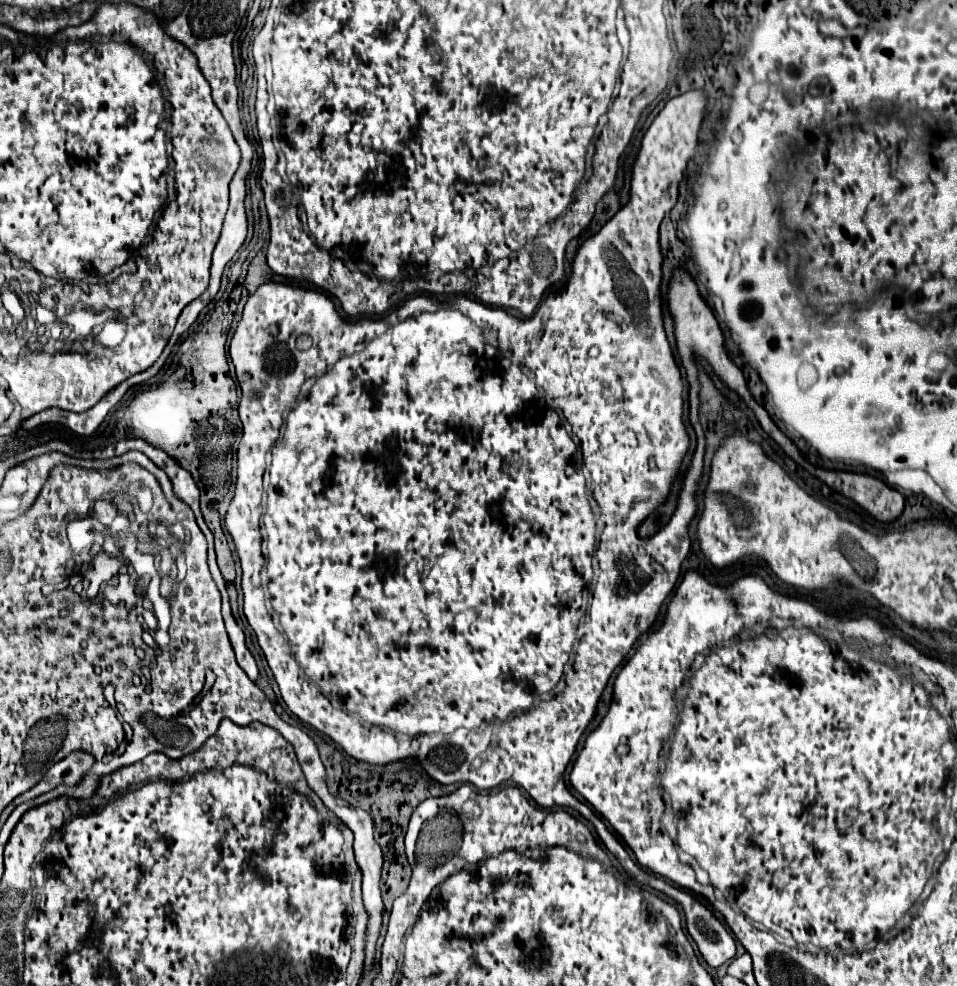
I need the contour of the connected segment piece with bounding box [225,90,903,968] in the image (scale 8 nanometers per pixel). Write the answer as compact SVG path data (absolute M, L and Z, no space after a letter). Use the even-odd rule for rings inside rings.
M689 90L689 92L685 92L685 94L681 94L681 96L675 96L675 98L671 98L671 100L669 100L669 102L667 102L667 104L665 104L665 108L663 108L663 110L661 110L661 112L659 112L659 116L657 116L657 118L655 118L655 120L653 120L653 124L651 124L651 126L649 126L649 130L647 130L647 132L645 132L645 136L643 136L643 140L641 140L641 150L639 150L639 154L637 154L637 158L635 158L635 162L633 162L633 170L631 170L631 198L629 198L629 202L627 202L627 204L625 204L625 206L623 206L623 208L621 208L621 210L619 210L619 212L617 212L617 214L615 214L615 216L613 216L613 218L611 218L611 220L609 220L609 222L607 222L607 224L605 224L605 226L603 226L603 228L601 228L601 230L599 230L599 232L597 232L597 234L593 234L593 236L591 236L591 238L587 238L587 240L585 240L585 242L583 242L583 244L581 244L581 246L579 246L579 250L577 250L577 254L575 254L575 258L573 258L573 264L571 264L571 276L569 276L569 280L567 280L567 284L565 284L565 290L563 290L563 292L559 292L559 294L549 294L549 296L547 296L547 298L545 298L545 300L543 300L543 302L541 302L541 306L539 306L539 308L537 308L537 312L535 312L535 314L533 314L533 316L529 316L529 318L515 318L515 316L512 316L512 315L510 315L510 314L508 314L508 313L507 313L507 312L505 312L505 311L504 311L504 310L501 310L501 309L500 309L500 308L491 308L491 307L488 307L488 306L486 306L486 305L484 305L484 304L482 304L482 303L480 303L480 302L477 302L477 301L476 301L476 300L474 300L474 299L472 299L472 298L468 298L468 297L466 297L466 296L462 296L462 295L458 295L458 296L457 296L457 297L456 297L456 298L453 298L453 300L447 300L447 302L443 302L443 304L441 304L441 308L439 308L439 310L435 310L435 312L419 312L419 314L415 314L415 312L413 312L413 314L411 314L411 312L409 312L409 316L407 316L407 318L399 318L399 316L401 316L401 310L399 310L399 314L397 314L397 316L395 316L395 324L391 324L391 326L389 326L389 324L387 324L387 318L385 318L385 320L369 320L369 318L361 318L361 320L355 320L355 322L351 322L351 320L343 320L343 318L341 318L341 316L339 316L339 312L337 312L337 310L335 310L335 304L333 304L333 302L331 302L331 300L329 300L329 298L327 298L327 296L325 296L325 294L321 294L321 292L317 292L317 290L309 290L309 288L303 288L303 286L295 286L295 284L279 284L279 282L265 282L265 284L261 284L261 286L259 286L259 288L257 288L257 290L255 290L255 292L253 292L253 294L251 294L251 296L249 296L249 300L247 300L247 304L245 304L245 310L243 310L243 316L241 316L241 320L239 320L239 324L237 324L237 328L235 328L235 334L233 334L233 338L231 338L231 344L229 344L229 356L231 356L231 362L233 362L233 364L235 364L235 372L237 372L237 380L239 380L239 386L241 386L241 400L239 400L239 408L237 408L237 410L239 410L239 418L241 418L241 422L243 422L243 432L245 432L245 440L241 440L241 442L239 442L239 448L237 448L237 482L235 482L235 496L233 496L233 500L231 500L231 504L229 504L229 508L227 508L227 514L225 514L225 528L227 528L227 532L229 532L229 534L231 534L231 538L233 538L233 544L235 544L235 550L237 550L237 554L239 554L239 562L241 562L241 570L243 570L243 580L241 580L241 588L243 588L243 596L245 596L245 602L243 602L243 612L245 612L245 618L247 618L247 622L249 622L249 624L251 624L251 628L253 628L253 630L255 630L255 634L257 634L257 640L259 640L259 646L261 646L261 648L263 648L263 652L265 652L265 658L267 658L267 662L268 662L268 665L269 665L269 667L270 667L270 668L271 668L271 670L272 670L272 672L273 672L273 676L274 676L274 678L275 678L275 680L277 680L277 684L279 684L279 690L281 690L281 698L283 698L283 700L285 700L285 704L287 704L287 708L289 708L289 710L291 710L291 712L293 712L293 714L295 714L295 716L299 716L299 718L301 718L301 720L303 720L303 722L307 722L307 724L311 724L311 726L313 726L313 728L317 728L317 730L319 730L319 732L323 732L323 734L327 734L327 736L329 736L329 738L331 738L331 740L333 740L333 742L335 742L335 744L339 744L339 746L341 746L341 748L343 748L343 750L345 750L345 752L347 752L347 754L349 754L349 756L353 756L353 758L355 758L355 760L359 760L359 762L367 762L367 764L375 764L375 766L387 766L387 764L391 764L391 762L399 762L399 760L409 760L409 758L411 758L411 760L415 760L415 758L417 758L417 760L419 760L419 764L421 764L421 768L423 768L423 770L425 770L425 772L427 772L427 774L429 774L429 776L431 776L431 778L433 778L433 780L437 780L437 782L439 782L439 784L445 784L445 786L447 786L447 784L457 784L457 782L469 782L469 784L473 784L473 786L477 786L477 788L479 788L479 790L491 790L491 788L497 788L497 786L499 786L499 784L503 784L503 782L515 782L515 784L517 784L517 786L521 786L521 788L525 788L525 790L527 790L527 792L529 792L529 794L533 794L533 800L535 800L535 802L537 802L537 804L539 804L539 806L541 806L541 808L553 808L553 806L559 806L559 808L573 808L573 810L577 810L577 812L579 812L579 814L581 814L581 816L583 816L583 818L585 818L585 820L589 820L589 822L591 822L591 824L593 824L593 826L595 826L595 830L597 830L597 836L599 836L599 838L601 838L601 842L603 842L603 844L605 844L605 846L607 846L607 848L609 848L609 852L611 852L611 854L613 854L613 856L615 856L615 858L617 858L617 860L619 860L619 862L621 862L621 866L623 866L623 868L625 868L625 870L627 870L627 874L629 874L629 876L631 876L631 878L633 878L633 880L635 880L635 882L639 882L639 884L645 884L645 886L651 886L651 888L653 888L653 890L659 890L659 892L663 892L663 894L667 894L667 896L671 896L671 898L673 898L673 900L675 900L675 902L679 902L679 904L681 904L681 906L683 906L683 912L685 912L685 918L687 918L687 930L689 930L689 934L691 934L691 938L693 938L693 940L695 940L695 944L697 944L697 948L699 948L699 952L701 952L701 956L703 956L703 960L705 960L705 962L707 962L707 964L709 964L709 966L711 966L711 968L719 968L719 966L723 966L723 964L725 964L725 962L729 962L729 960L731 960L731 958L733 958L733 956L735 956L735 940L733 940L733 936L731 936L731 932L729 932L729 930L727 930L727 928L725 928L725 926L723 926L723 924L721 924L721 922L719 922L719 920L717 920L717 918L715 918L715 916L713 916L713 912L711 912L711 910L709 910L709 908L707 908L707 906L703 906L703 904L701 904L701 902L699 902L699 900L697 900L697 898L695 898L695 896L693 896L693 894L689 894L689 892L685 892L685 890L683 890L683 888L677 888L677 886L675 886L675 884L671 884L671 882L667 882L667 880L661 880L661 878L659 878L659 876L655 876L655 874L649 874L649 872L647 872L647 870L643 870L643 868L639 868L639 866L637 866L637 864L635 864L635 862L633 862L633 860L631 860L631 856L629 856L629 854L627 854L627 850L625 850L625 848L623 848L623 844L621 844L621 840L619 840L619 838L617 838L617 836L615 836L615 834L611 834L611 832L609 832L609 830L607 830L607 826L605 826L605 824L603 824L603 820L601 820L601 818L599 818L599 816L597 816L597 814L595 814L595 812L593 812L593 810L591 810L591 808L589 808L589 806L585 806L585 804L583 804L583 802L579 802L579 800L577 800L577 798L575 798L575 796L573 796L573 794L571 794L571 792L569 792L569 790L567 790L567 786L565 786L565 782L563 782L563 778L561 778L561 776L563 776L563 772L565 772L565 768L567 768L567 764L569 764L569 760L571 760L571 756L573 756L573 754L575 754L575 748L577 748L577 742L579 742L579 738L581 738L581 734L583 734L583 732L585 732L585 728L587 728L587 724L589 724L589 722L591 722L591 718L593 718L593 714L595 714L595 708L597 708L597 702L599 702L599 698L601 698L601 692L603 692L603 690L605 690L605 684L607 684L607 680L609 680L609 676L611 676L611 674L613 674L613 672L615 672L615 669L616 669L616 668L617 668L617 666L619 666L619 664L621 664L621 662L623 662L623 658L625 658L625 656L627 656L627 654L629 654L629 650L631 650L631 646L633 646L633 644L635 644L635 643L636 643L636 641L637 641L637 638L639 638L639 636L641 636L641 634L645 634L645 632L647 632L647 630L649 630L649 628L651 628L651 624L653 624L653 622L655 622L655 618L657 618L657 614L659 614L659 608L661 608L661 604L663 604L663 600L665 600L665 598L667 598L667 596L669 596L669 592L671 592L671 590L673 590L673 586L675 586L675 582L677 582L677 580L678 580L678 579L679 579L679 578L680 578L680 576L681 576L681 573L682 573L682 570L681 570L681 567L682 567L682 562L683 562L683 560L685 560L685 556L687 556L687 554L689 554L689 548L691 548L691 540L689 540L689 524L691 524L691 520L693 520L693 518L695 518L695 514L697 514L697 502L695 502L695 494L697 494L697 486L699 486L699 482L701 482L701 476L703 476L703 468L704 468L704 458L705 458L705 448L706 448L706 442L705 442L705 437L704 437L704 432L703 432L703 428L702 428L702 425L701 425L701 423L700 423L700 420L699 420L699 408L700 408L700 399L699 399L699 391L700 391L700 382L699 382L699 373L700 373L700 372L699 372L699 368L698 368L698 367L697 367L697 362L696 362L696 358L703 358L703 360L705 360L705 362L707 362L707 364L709 364L709 366L712 366L712 370L713 370L713 374L715 374L715 376L717 376L717 378L719 378L719 380L721 380L721 382L723 382L723 384L725 384L725 386L727 386L727 388L729 388L729 390L733 390L733 392L737 392L737 394L739 394L739 396L741 396L741 398L743 398L743 402L745 402L745 404L747 404L747 406L749 406L749 408L751 408L751 410L753 410L753 412L755 412L755 418L757 418L757 420L759 420L759 424L761 424L761 428L763 428L763 430L765 430L765 432L767 432L767 434L769 434L769 436L771 436L771 438L773 438L773 440L775 440L775 442L777 442L777 444L779 444L779 446L781 446L781 448L783 448L783 452L785 452L785 454L787 454L787 456L789 456L789 458L793 458L793 461L795 461L795 462L796 462L796 463L797 463L797 464L798 464L798 465L799 465L799 466L801 466L801 467L802 467L802 468L803 468L803 469L805 469L805 470L806 470L806 471L807 471L807 472L809 472L809 473L810 473L810 474L811 474L811 475L813 475L813 476L815 476L815 478L819 478L819 480L821 480L821 482L825 482L825 484L827 484L827 486L829 486L829 488L831 488L831 490L835 490L835 492L839 492L839 494L843 494L843 496L847 496L847 498L851 498L851 500L853 500L853 502L855 502L855 504L857 504L857 506L861 506L861 508L863 508L863 510L865 510L865 512L869 512L869 514L871 514L871 516L873 516L873 518L875 518L875 520L879 520L879 522L893 522L893 520L897 520L897 518L899 518L899 516L901 516L901 512L903 512L903 496L901 496L901 494L899 494L899 492L897 492L897 490L895 490L895 488L889 488L889 486L887 486L887 484L883 484L883 482L881 482L881 480L877 480L877 478L871 478L871 476L865 476L865 474L853 474L853 472L831 472L831 470L826 470L826 469L822 469L822 468L820 468L820 467L816 467L816 466L814 466L814 465L812 465L812 464L809 464L809 462L808 462L808 461L807 461L807 459L806 459L806 458L805 458L805 457L804 457L804 456L801 456L801 452L800 452L800 451L799 451L799 450L797 450L797 448L795 448L795 444L793 444L793 442L791 442L791 440L789 440L789 438L787 438L787 436L785 436L785 434L783 434L783 432L781 432L781 430L779 430L779 428L777 428L777 426L775 426L775 424L773 424L773 420L771 420L771 418L769 418L769 414L767 414L767 412L765 412L765 408L763 408L763 406L759 406L759 404L757 404L757 402L755 402L755 400L753 400L753 396L751 396L751 394L749 394L749 390L747 390L747 384L745 384L745 378L743 378L743 372L741 372L741 370L739 370L739 368L737 368L737 366L735 366L735 362L733 362L733 360L731 360L731 358L729 358L729 356L727 356L727 352L725 352L725 348L723 348L723 332L721 332L721 328L719 328L719 324L717 324L717 320L715 320L715 314L713 314L713 312L711 312L711 308L709 308L709 322L703 322L703 306L707 306L707 304L705 304L705 300L703 300L703 298L701 298L701 296L699 296L699 292L697 292L697 286L695 286L695 282L693 282L693 278L691 278L691 276L689 276L689 274L687 274L687 272L683 272L683 270L681 270L681 272L677 272L677 274L675 274L675 278L673 278L673 284L671 284L671 288L669 288L669 294L667 294L667 298L669 298L669 312L671 312L671 316L673 316L673 318L675 318L675 335L676 335L676 344L677 344L677 350L678 350L678 354L679 354L679 357L680 357L680 362L682 362L682 363L680 363L680 365L681 365L681 367L683 367L683 368L685 368L685 371L686 371L686 375L687 375L687 376L686 376L686 377L687 377L687 380L688 380L688 382L689 382L689 384L690 384L690 392L689 392L689 408L690 408L690 414L689 414L689 421L690 421L690 424L691 424L691 425L692 425L692 427L693 427L693 429L694 429L694 431L695 431L695 433L696 433L696 435L697 435L697 450L695 450L695 456L693 456L693 462L691 462L691 468L689 468L689 472L687 472L687 476L685 476L685 482L683 482L683 490L681 490L681 494L679 494L679 506L677 506L677 510L675 510L675 514L673 514L673 518L671 518L671 520L669 520L669 524L667 524L667 526L665 526L665 528L663 528L663 530L661 530L661 532L659 532L659 534L655 534L655 536L651 536L651 538L641 538L641 537L640 537L640 536L639 536L639 534L638 534L638 528L639 528L639 526L641 526L641 522L643 522L643 520L645 520L645 518L647 518L647 514L651 514L651 512L653 512L653 510L655 510L655 508L657 508L657 506L661 506L661 504L663 504L663 502L665 502L665 500L667 500L667 496L669 496L669 492L671 492L671 484L673 484L673 480L675 480L675 478L677 478L677 474L679 474L679 468L681 468L681 464L683 464L683 458L685 458L685 454L687 454L687 450L689 450L689 434L687 434L687 430L685 430L685 424L683 424L683 380L681 380L681 372L679 372L679 366L677 366L677 362L675 362L675 358L673 358L673 350L671 350L671 344L669 344L669 340L667 340L667 336L665 336L665 328L663 328L663 300L661 300L661 278L663 278L663 272L661 272L661 262L663 262L663 260L661 260L661 256L659 256L659 224L661 224L661 220L663 220L663 216L665 216L665 212L669 212L669 210L671 210L671 208L673 208L673 206L675 206L675 202L677 202L677 190L679 190L679 182L681 182L681 178L683 178L683 174L685 174L685 168L687 168L687 162L689 162L689 158L691 158L691 156L693 156L693 154L695 154L695 150L697 150L697 134L699 134L699 128L701 128L701 120L703 120L703 110L705 110L705 92L701 92L701 90ZM485 324L489 324L489 326L491 326L491 328L493 328L493 330L495 330L495 332L497 332L497 334L499 334L499 346L491 346L491 344L489 344L489 342L487 342L487 340L485 340ZM533 378L535 378L535 382L537 382L537 386L541 386L541 388L545 388L545 394L547 394L547 396L549 396L549 398L553 398L553 400L555 400L555 402L557 402L557 404L559 404L559 408L561 408L561 410L563 410L563 414L565 414L565 418L567 418L567 422L569 422L569 424L571 424L571 427L572 427L572 432L575 432L575 434L577 434L577 436L579 436L579 440L581 440L581 450L583 450L583 460L585 460L585 476L583 476L583 474L581 474L581 470L579 470L579 468L577 468L577 464L575 464L575 454L577 454L577 444L575 444L575 442L573 442L573 438L571 438L571 434L569 434L569 432L567 432L567 428L565 428L565 424L563 424L563 420L561 420L561 418L559 418L559 414L557 414L557 412L555 412L555 410L553 410L553 408L547 408L547 404L539 404L539 392L537 392L537 388L533 388ZM303 382L313 382L313 386L311 386L311 390L309 390L309 394L307 394L307 396L305 396L305 398L301 398L301 400L297 400L297 398L299 398L299 396L297 396L297 392L299 392L299 394L301 394L301 384L303 384ZM285 410L289 410L289 412L287 412L287 420L285 420L285 424L287 424L287 426L285 426L285 434L283 434L283 438L281 438L281 440L279 440L279 442L276 442L276 441L277 441L277 438L279 438L279 436L280 436L280 428L281 428L281 420L283 420L283 412L285 412ZM267 452L271 452L271 454L273 454L273 462L271 462L271 470L269 470L269 472L271 472L271 484L269 484L269 490L267 490L267 504L265 504L265 506L267 506L267 508L265 508L265 514L263 514L263 516L262 516L262 518L261 518L261 512L263 512L263 510L261 510L261 494L263 494L263 472L265 472L265 471L266 471L266 469L267 469L267 464L266 464L266 456L267 456ZM261 535L262 535L262 539L263 539L263 542L262 542L262 546L264 546L264 547L266 547L266 548L263 548L263 549L262 549L262 551L263 551L263 553L264 553L264 555L265 555L265 557L266 557L266 560L267 560L267 563L266 563L266 566L265 566L265 567L264 567L264 568L263 568L263 564L265 564L265 560L263 560L263 556L261 556ZM345 568L353 568L353 572L349 572L349 574L347 574L347 572L345 572ZM345 576L353 576L353 592L343 592L343 590L341 590L341 586L343 586L343 584L345 584ZM345 604L349 604L349 616L339 616L339 608L345 608ZM603 612L605 612L605 614L607 614L607 628L601 628L601 614L603 614ZM571 650L573 650L573 664L571 664L571 668L568 668L568 673L567 673L567 672L566 672L566 668L565 668L565 667L566 667L566 664L567 664L567 662L569 662L569 656L571 656ZM558 684L559 684L559 685L561 685L561 686L562 686L562 685L564 685L564 684L565 684L565 688L563 688L563 692L557 692L557 693L554 693L554 688L555 688L555 687L556 687L556 686L557 686L557 685L558 685Z

